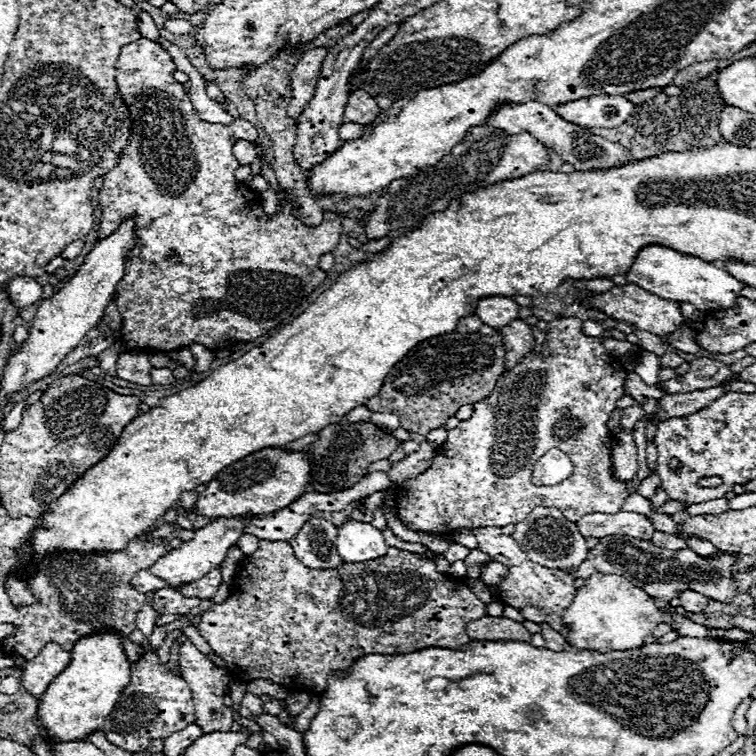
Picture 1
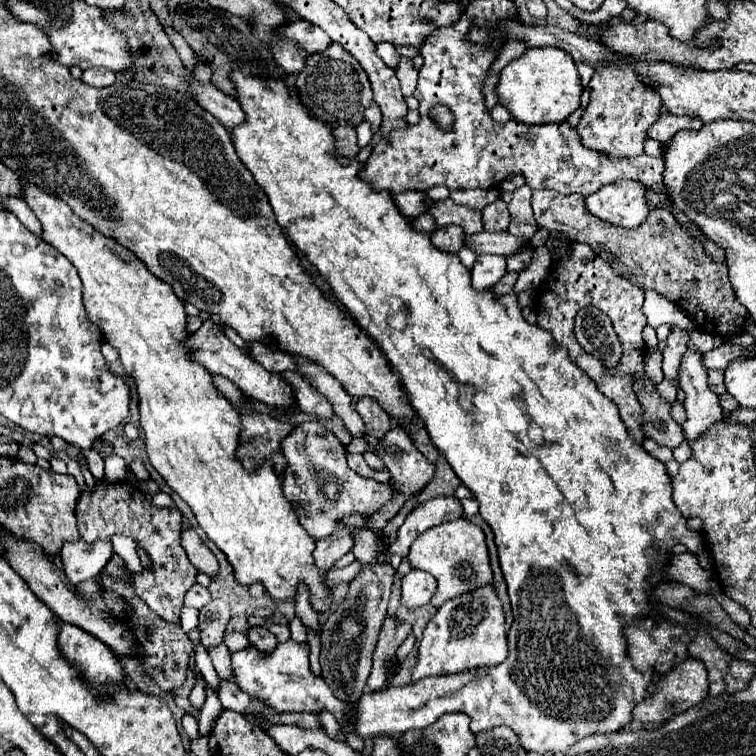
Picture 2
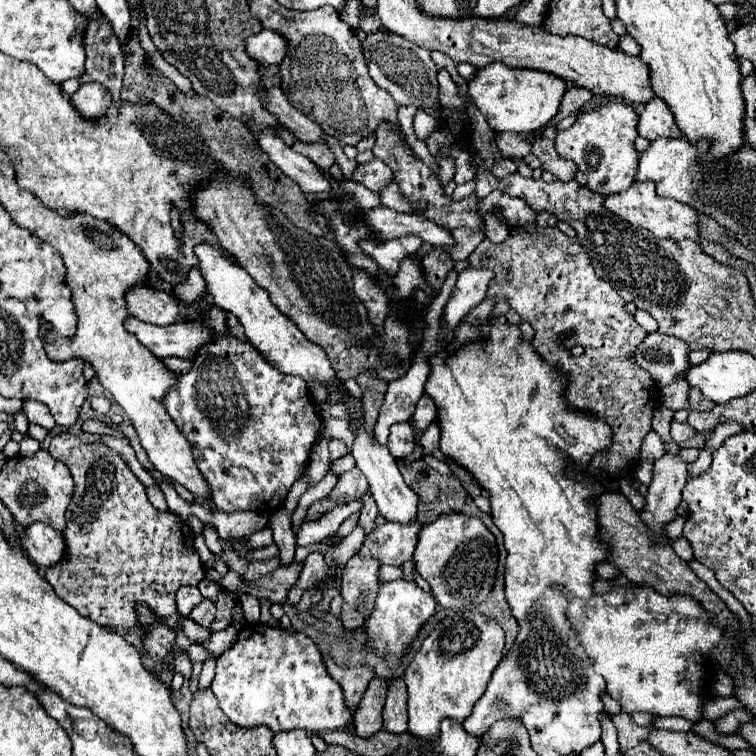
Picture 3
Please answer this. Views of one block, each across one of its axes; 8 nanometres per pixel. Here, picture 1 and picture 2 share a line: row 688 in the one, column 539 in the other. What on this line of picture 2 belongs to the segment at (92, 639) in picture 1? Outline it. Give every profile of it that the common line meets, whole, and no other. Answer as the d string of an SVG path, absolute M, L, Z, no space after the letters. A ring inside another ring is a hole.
M554 46L528 48L520 58L500 72L496 94L500 104L512 110L512 118L526 124L550 124L566 120L578 106L584 88L572 56Z

